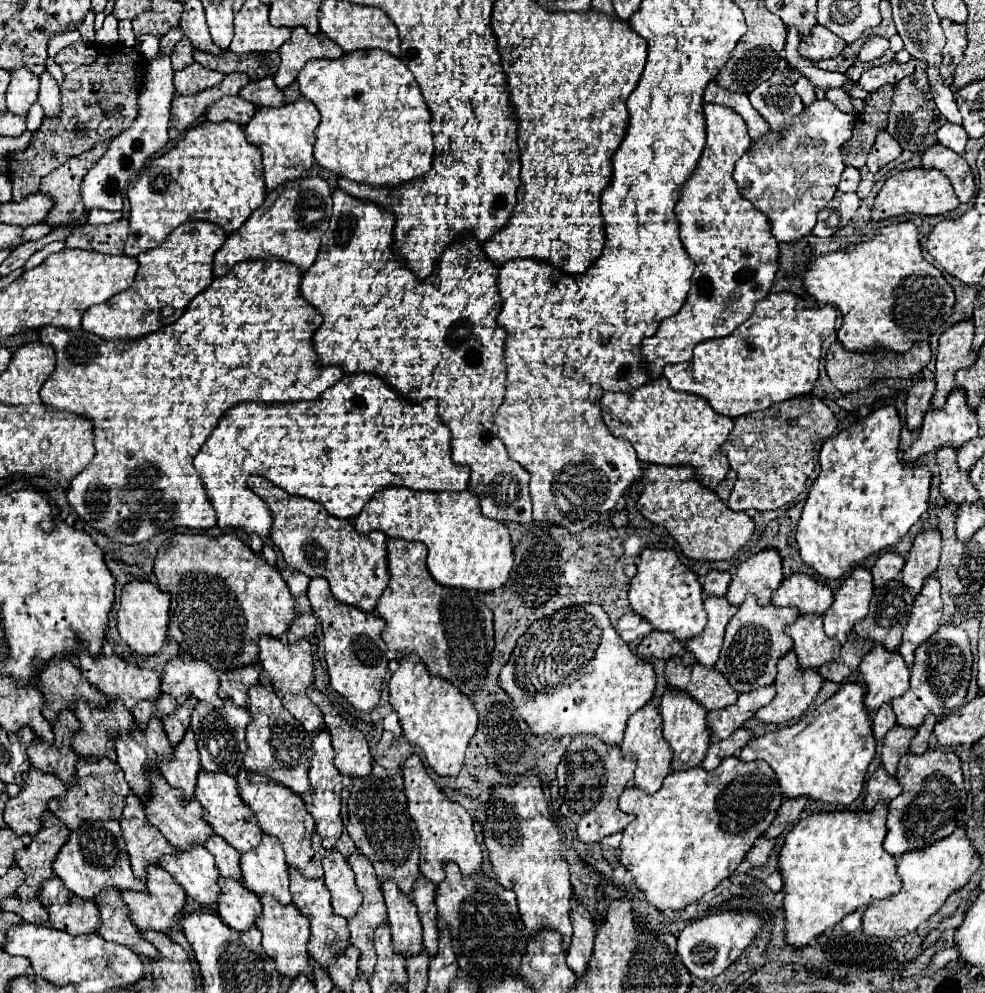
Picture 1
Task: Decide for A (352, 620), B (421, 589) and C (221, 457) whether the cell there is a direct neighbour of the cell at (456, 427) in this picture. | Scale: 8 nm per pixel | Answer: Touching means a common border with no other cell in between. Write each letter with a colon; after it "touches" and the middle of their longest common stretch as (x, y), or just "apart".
A: apart
B: apart
C: touches (420, 402)

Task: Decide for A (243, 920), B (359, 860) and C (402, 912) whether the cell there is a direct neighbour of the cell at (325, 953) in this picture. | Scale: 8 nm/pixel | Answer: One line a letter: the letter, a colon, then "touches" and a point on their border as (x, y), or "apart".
A: apart
B: touches (348, 931)
C: apart

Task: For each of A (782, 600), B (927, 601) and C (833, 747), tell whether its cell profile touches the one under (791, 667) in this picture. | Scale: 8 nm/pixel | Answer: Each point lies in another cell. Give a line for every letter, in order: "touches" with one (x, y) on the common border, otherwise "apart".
A: apart
B: apart
C: touches (802, 714)

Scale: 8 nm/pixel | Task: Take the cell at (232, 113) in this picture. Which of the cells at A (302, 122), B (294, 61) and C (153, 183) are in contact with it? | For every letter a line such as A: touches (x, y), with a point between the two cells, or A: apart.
A: touches (251, 117)
B: apart
C: touches (224, 120)

